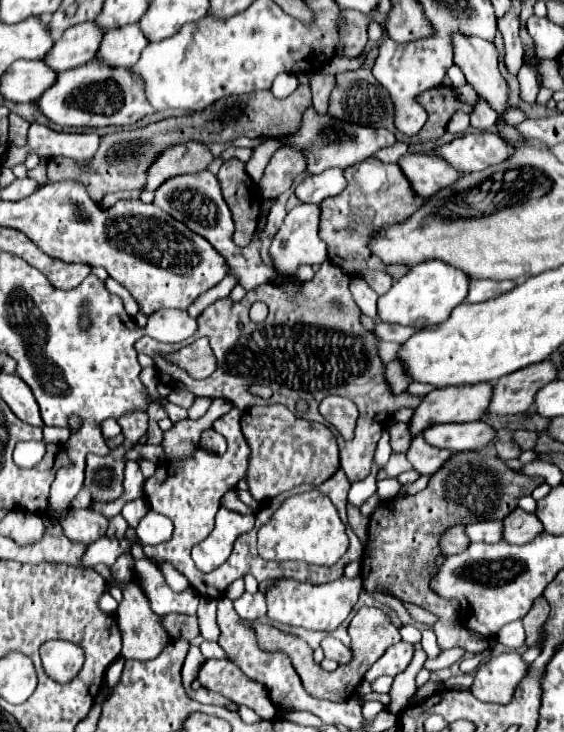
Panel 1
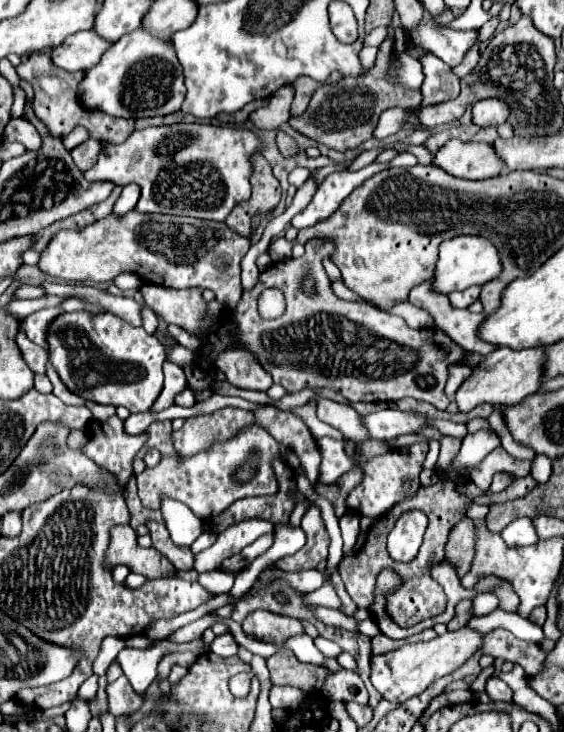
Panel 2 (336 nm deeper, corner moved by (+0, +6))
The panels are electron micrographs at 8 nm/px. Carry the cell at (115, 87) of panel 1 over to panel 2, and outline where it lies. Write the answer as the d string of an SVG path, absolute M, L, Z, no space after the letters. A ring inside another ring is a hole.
M136 29L120 37L100 57L100 63L86 71L78 91L86 109L100 109L112 117L140 119L180 111L186 87L172 43L168 39L156 39L144 29Z

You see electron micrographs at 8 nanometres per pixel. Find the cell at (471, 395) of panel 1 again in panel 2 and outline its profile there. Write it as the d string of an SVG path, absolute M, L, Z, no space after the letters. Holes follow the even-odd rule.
M532 347L524 351L512 351L512 349L494 349L486 357L482 357L480 365L472 369L472 375L460 385L456 391L456 403L458 411L468 413L480 403L488 405L516 405L524 397L532 395L538 391L540 381L542 381L542 361L544 361L544 349L542 347Z

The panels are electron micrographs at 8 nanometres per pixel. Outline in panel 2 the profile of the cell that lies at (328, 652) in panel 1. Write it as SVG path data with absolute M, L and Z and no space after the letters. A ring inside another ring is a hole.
M462 627L458 631L448 631L428 643L404 645L384 655L372 655L370 657L370 681L384 699L402 703L414 695L420 695L436 679L458 669L468 657L474 655L474 651L482 645L482 639L484 639L482 633Z

